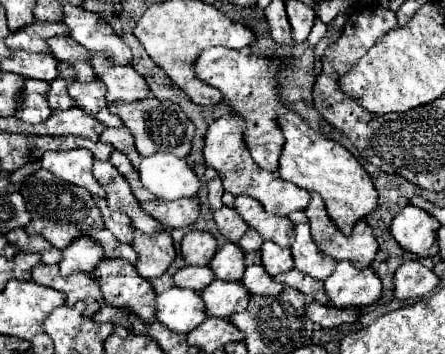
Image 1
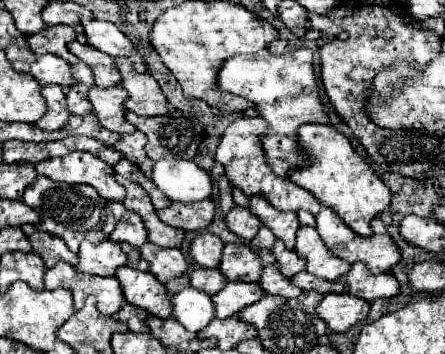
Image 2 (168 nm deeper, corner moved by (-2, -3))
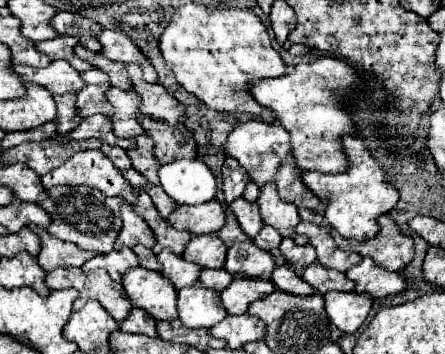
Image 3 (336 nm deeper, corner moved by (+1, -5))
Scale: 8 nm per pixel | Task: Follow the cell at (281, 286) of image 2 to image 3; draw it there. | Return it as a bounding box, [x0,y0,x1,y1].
[271,263,317,295]

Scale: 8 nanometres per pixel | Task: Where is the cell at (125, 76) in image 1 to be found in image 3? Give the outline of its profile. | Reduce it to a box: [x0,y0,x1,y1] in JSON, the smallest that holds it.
[133,79,185,125]

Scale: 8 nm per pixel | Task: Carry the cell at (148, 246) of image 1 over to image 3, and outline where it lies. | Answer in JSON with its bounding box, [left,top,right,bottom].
[157,249,201,289]

